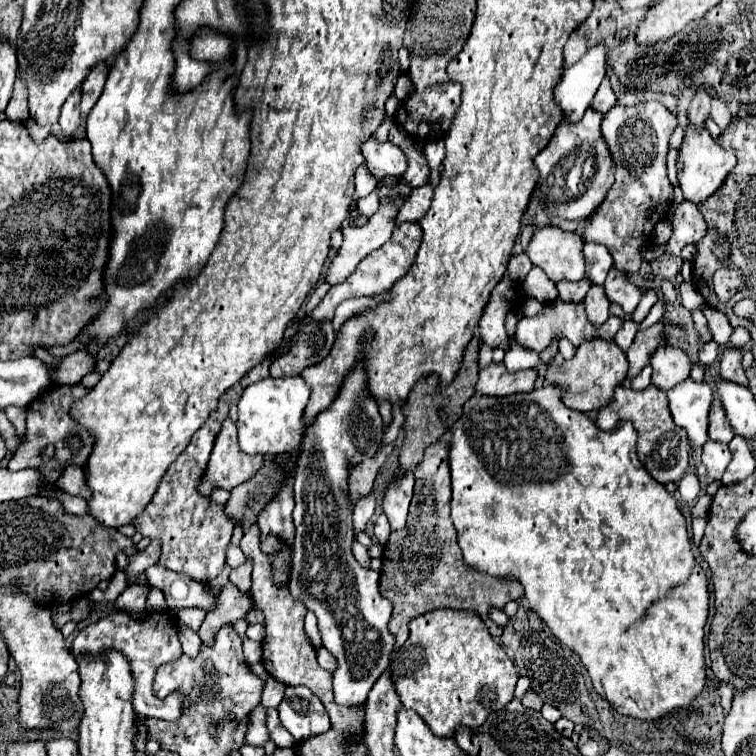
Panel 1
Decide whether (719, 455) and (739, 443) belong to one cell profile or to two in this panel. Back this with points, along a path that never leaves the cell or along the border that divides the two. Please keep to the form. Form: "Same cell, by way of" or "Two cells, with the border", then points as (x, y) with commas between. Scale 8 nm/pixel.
Two cells, with the border (721, 480), (732, 459), (732, 456), (730, 456), (728, 444)

